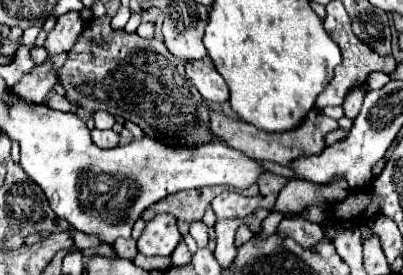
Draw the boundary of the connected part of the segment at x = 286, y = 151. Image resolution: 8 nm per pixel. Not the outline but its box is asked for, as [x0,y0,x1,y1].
[212,109,338,167]

